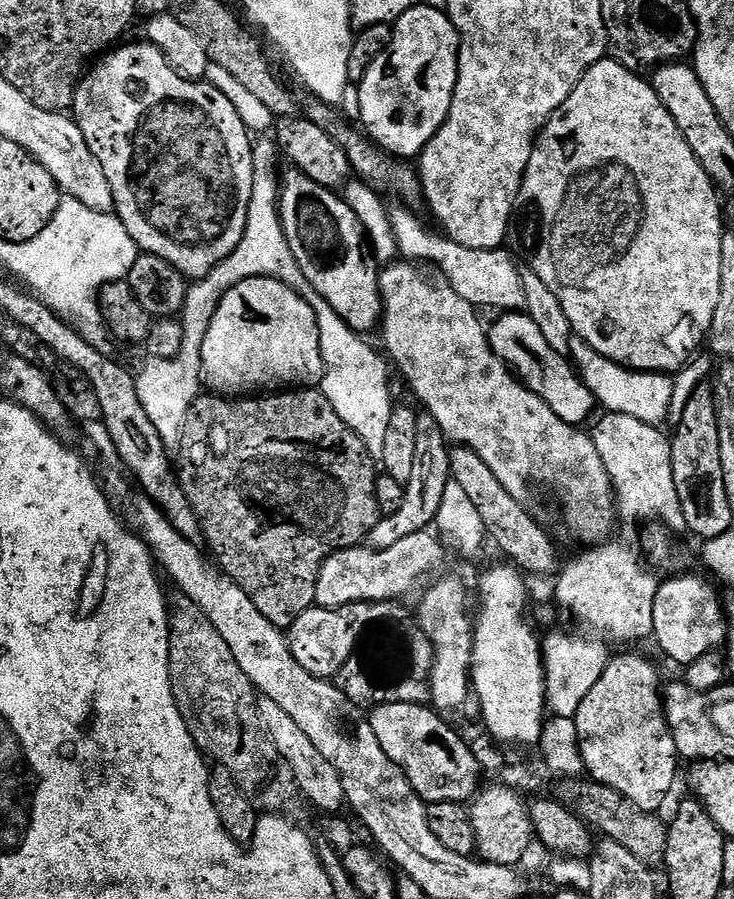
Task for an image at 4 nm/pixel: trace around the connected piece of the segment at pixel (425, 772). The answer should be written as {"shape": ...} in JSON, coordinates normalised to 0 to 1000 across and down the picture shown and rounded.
{"shape":[[[554,778],[548,781],[531,781],[514,788],[505,789],[501,802],[510,808],[510,816],[515,821],[515,830],[526,834],[526,843],[537,848],[553,861],[559,874],[583,894],[597,892],[619,892],[632,894],[642,891],[655,880],[657,860],[651,846],[643,838],[643,829],[635,822],[631,823],[613,806],[606,798],[595,792],[593,788],[578,783],[560,783]]]}

